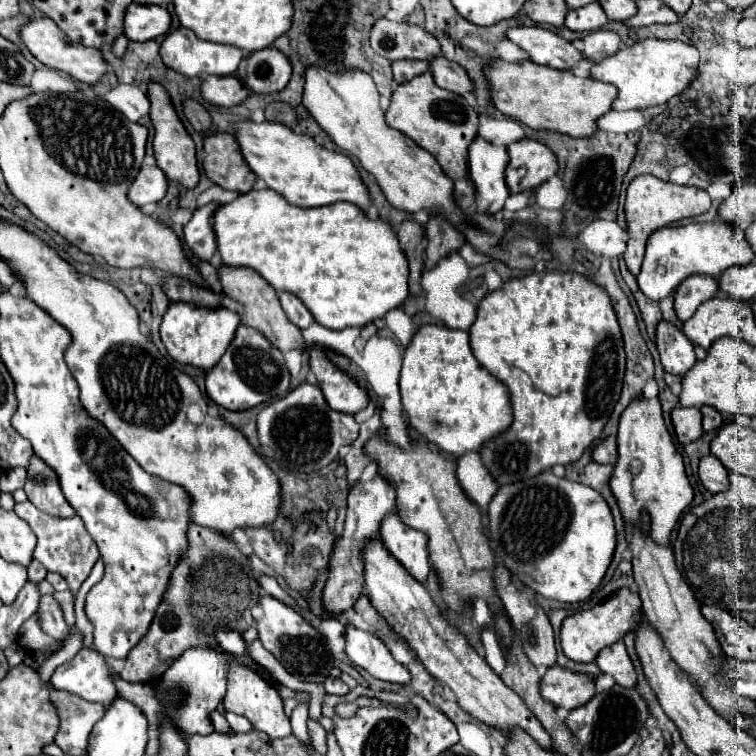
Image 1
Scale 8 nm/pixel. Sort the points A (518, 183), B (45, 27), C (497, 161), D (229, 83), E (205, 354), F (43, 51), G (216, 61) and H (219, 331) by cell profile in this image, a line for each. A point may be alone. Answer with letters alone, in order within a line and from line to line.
A
B F
C
D
E H
G

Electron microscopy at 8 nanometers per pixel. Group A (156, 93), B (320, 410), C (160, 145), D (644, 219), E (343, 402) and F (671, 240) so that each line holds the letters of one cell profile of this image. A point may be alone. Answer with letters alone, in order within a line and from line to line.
A C
B
D
E
F

